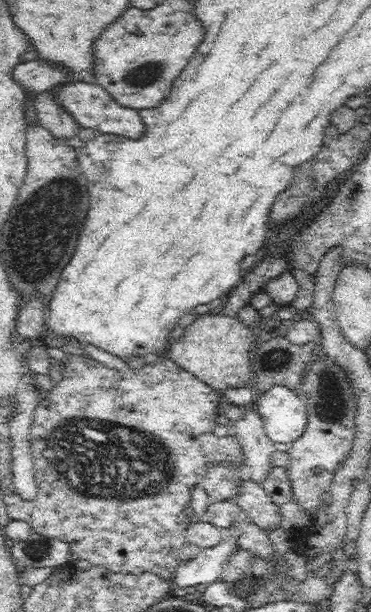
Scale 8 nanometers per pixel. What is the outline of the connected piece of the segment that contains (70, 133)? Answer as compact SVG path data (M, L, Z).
M57 85L57 87L51 87L49 91L41 91L39 95L35 95L35 99L33 99L33 107L35 107L35 111L39 113L39 120L43 127L50 129L57 137L75 137L78 135L79 123L73 119L73 115L57 101L59 97L57 97L57 89L59 89L61 85Z

